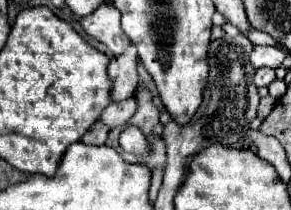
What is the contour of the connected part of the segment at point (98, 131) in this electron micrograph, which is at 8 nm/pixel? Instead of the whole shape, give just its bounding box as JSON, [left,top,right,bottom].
[83,121,109,145]

